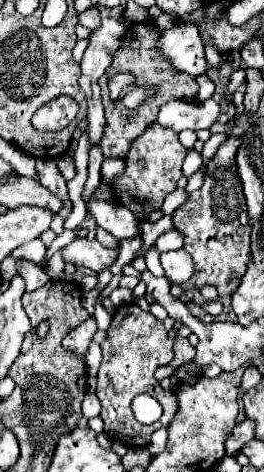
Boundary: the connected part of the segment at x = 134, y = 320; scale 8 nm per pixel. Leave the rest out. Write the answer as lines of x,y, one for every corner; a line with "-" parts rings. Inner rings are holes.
122,305
114,311
108,337
100,347
102,347
102,363
98,369
96,397
102,403
100,417
104,421
104,433
114,441
126,443
128,447
144,447
150,443
150,435
156,429
166,427
178,411
176,393
172,389
162,389
158,379
154,377
158,367
164,367
174,359
172,339
168,337
168,331
164,329
162,321
156,319
150,311
142,311
136,305
-
138,393
152,395
164,407
162,417
154,425
142,425
134,419
130,401

